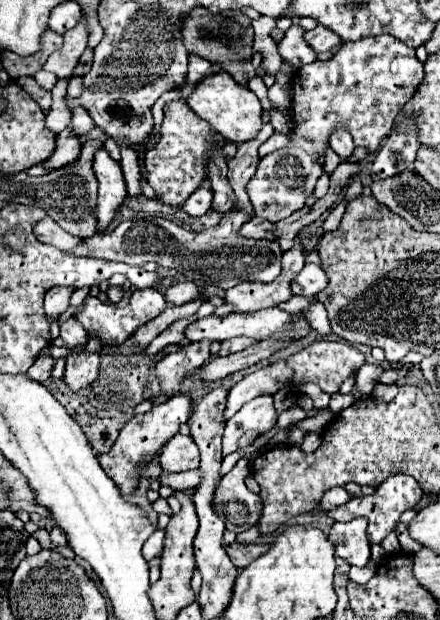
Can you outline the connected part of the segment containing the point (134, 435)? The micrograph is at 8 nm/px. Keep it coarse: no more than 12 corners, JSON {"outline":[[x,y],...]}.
{"outline":[[177,393],[135,415],[101,469],[123,495],[135,491],[143,459],[187,423],[193,399]]}

